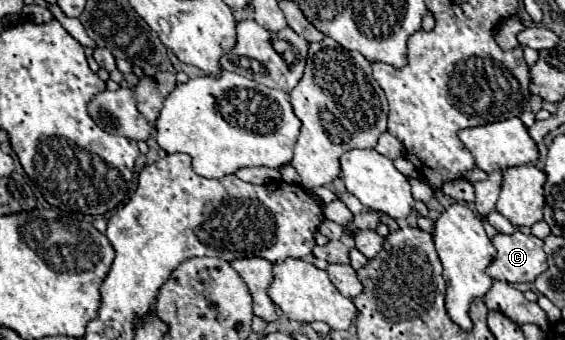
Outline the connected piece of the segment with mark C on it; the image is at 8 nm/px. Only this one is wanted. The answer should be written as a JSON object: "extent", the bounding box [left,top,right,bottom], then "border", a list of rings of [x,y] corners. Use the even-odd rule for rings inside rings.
{"extent":[486,234,548,284],"border":[[[496,234],[492,244],[496,248],[496,258],[486,268],[486,274],[494,280],[504,280],[510,284],[534,282],[548,268],[542,240],[532,234]]]}

